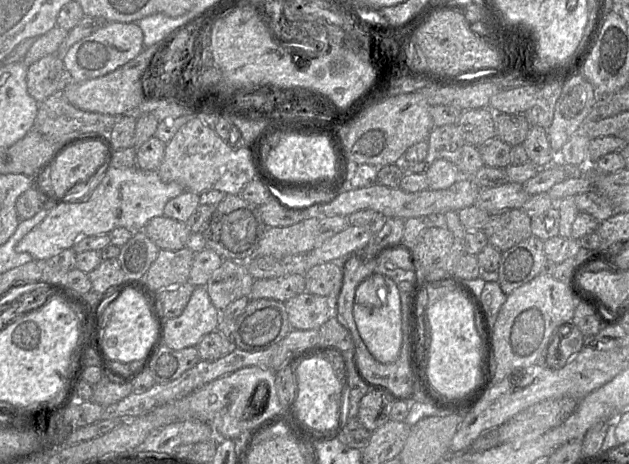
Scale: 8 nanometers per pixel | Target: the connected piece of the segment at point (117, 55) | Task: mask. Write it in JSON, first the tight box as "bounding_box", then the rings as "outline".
{"bounding_box":[63,21,143,82],"outline":[[[108,21],[102,28],[73,44],[63,57],[69,80],[84,82],[104,76],[134,59],[143,49],[143,31],[137,22]]]}

